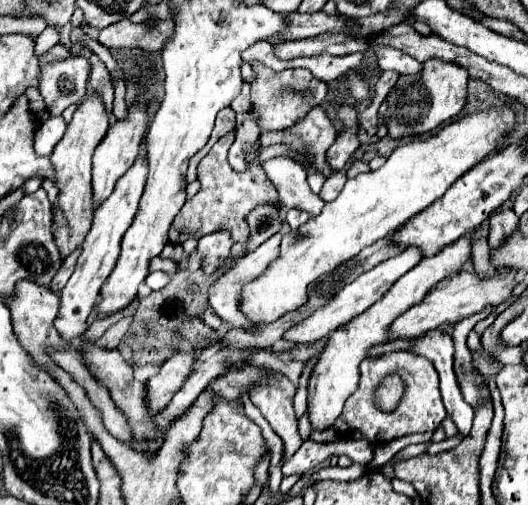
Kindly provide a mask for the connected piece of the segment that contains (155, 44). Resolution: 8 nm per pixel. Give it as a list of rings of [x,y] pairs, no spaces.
[[[127,19],[113,23],[99,33],[99,43],[105,47],[139,47],[147,51],[161,51],[165,39],[173,35],[173,19],[157,21],[155,27],[147,29],[141,23],[129,23]]]

